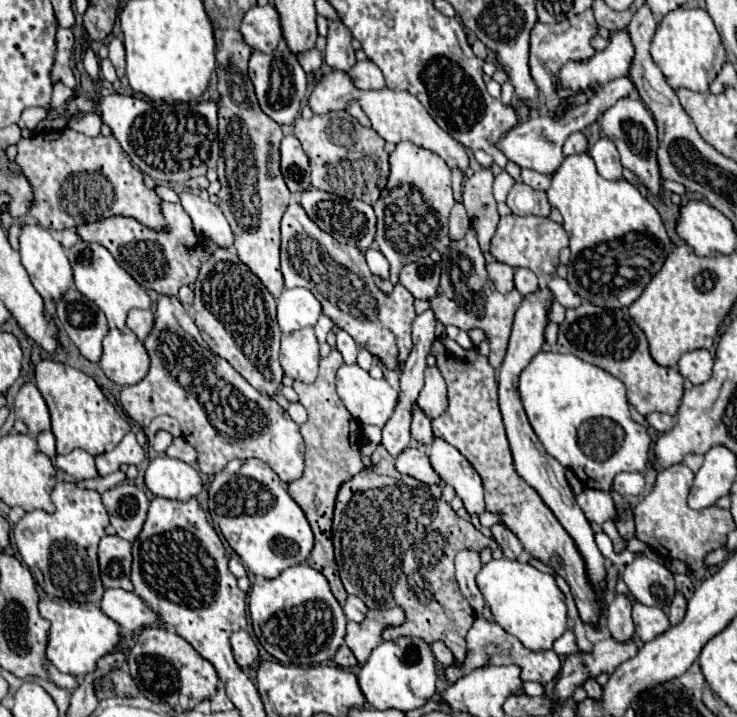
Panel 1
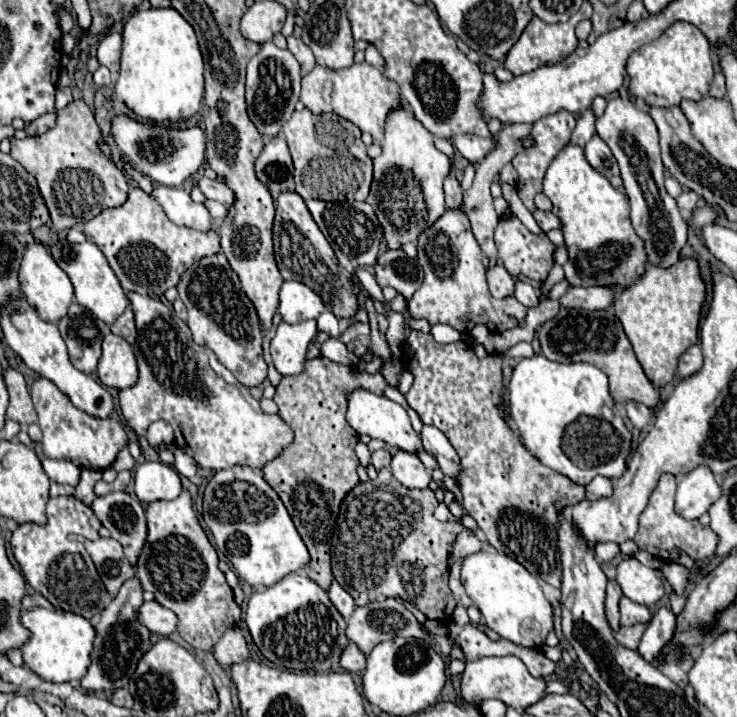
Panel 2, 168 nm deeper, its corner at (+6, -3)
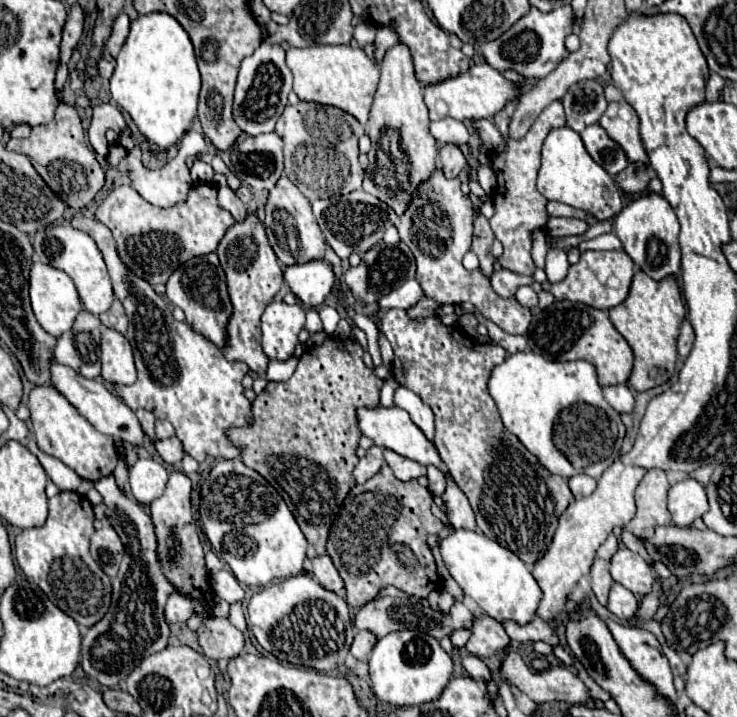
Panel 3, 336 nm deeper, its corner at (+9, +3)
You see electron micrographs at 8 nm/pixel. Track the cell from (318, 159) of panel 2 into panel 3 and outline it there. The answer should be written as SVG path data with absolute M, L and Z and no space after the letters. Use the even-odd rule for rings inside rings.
M301 100L299 104L285 108L277 120L275 132L283 140L285 174L309 200L329 198L331 194L343 190L345 184L347 192L361 188L363 170L359 166L357 140L365 134L365 130L355 116L335 106Z

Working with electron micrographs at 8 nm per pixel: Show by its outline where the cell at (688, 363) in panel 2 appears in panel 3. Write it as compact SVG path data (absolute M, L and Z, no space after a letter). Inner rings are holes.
M683 320L683 324L681 324L681 334L679 334L679 340L677 340L677 350L679 350L679 356L681 356L681 358L687 358L687 354L691 352L693 340L695 340L693 328L691 328L689 320Z

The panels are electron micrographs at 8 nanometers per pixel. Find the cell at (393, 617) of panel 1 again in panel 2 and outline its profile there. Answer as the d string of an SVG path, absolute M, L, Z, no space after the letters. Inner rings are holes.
M394 598L384 600L384 602L370 602L364 608L356 608L346 626L348 642L354 642L358 646L358 650L366 656L372 652L372 648L376 644L380 644L384 640L392 640L396 636L416 636L416 638L428 640L428 634L420 630L416 616L400 600L394 600Z

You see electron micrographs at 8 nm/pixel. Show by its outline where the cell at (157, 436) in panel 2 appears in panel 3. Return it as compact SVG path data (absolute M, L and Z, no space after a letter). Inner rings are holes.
M157 420L155 422L155 438L157 440L165 440L165 438L171 438L175 434L173 426L169 422L163 422L163 420Z

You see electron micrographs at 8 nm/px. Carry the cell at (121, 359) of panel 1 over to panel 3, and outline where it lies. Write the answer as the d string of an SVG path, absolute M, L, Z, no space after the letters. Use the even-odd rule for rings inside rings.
M103 328L101 334L101 376L111 384L133 384L137 378L129 340L117 330Z

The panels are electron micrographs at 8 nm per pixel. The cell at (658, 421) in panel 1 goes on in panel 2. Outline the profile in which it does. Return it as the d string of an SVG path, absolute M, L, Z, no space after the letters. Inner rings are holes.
M630 402L624 406L626 408L626 414L628 418L632 420L632 424L638 428L638 430L644 430L646 426L652 424L652 410L644 404L638 404L638 402Z

